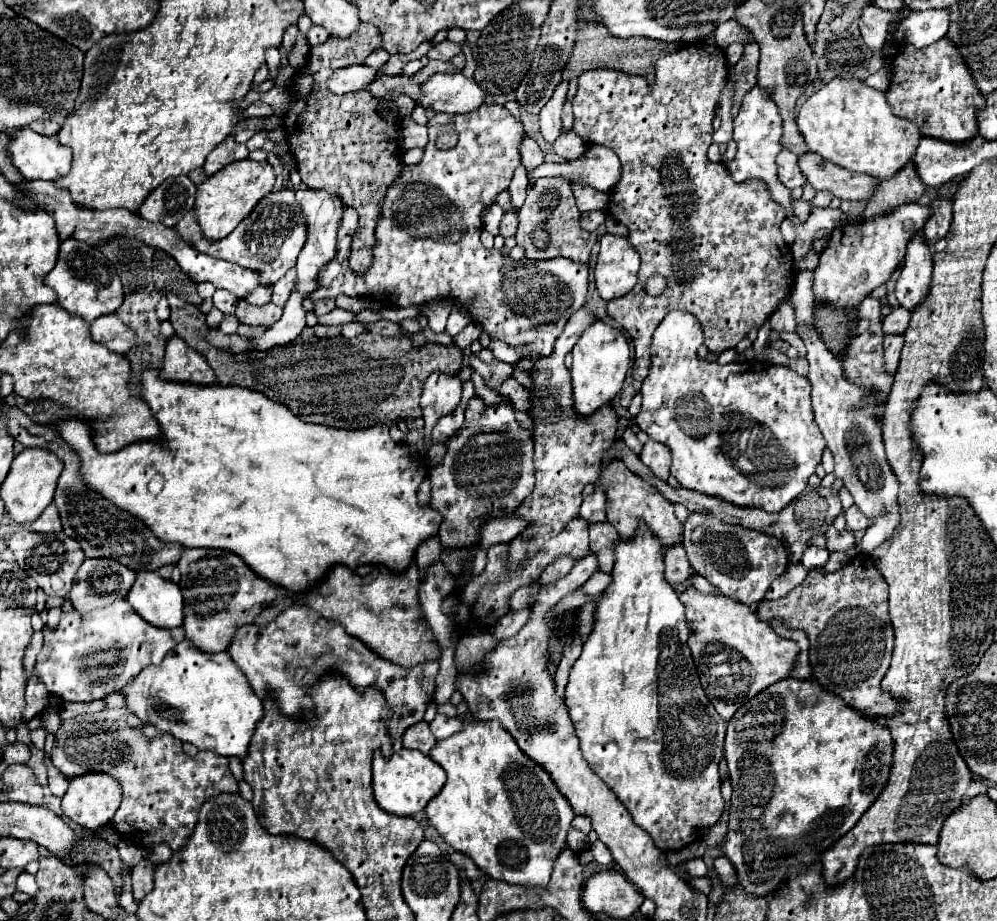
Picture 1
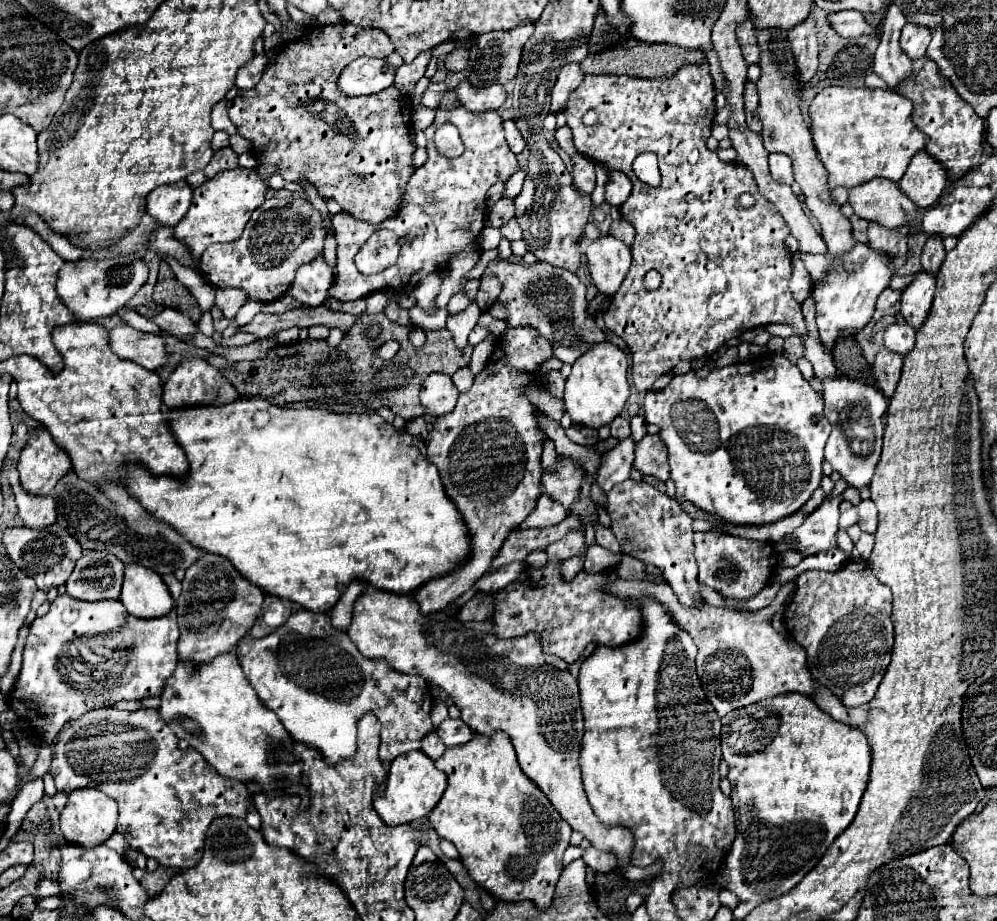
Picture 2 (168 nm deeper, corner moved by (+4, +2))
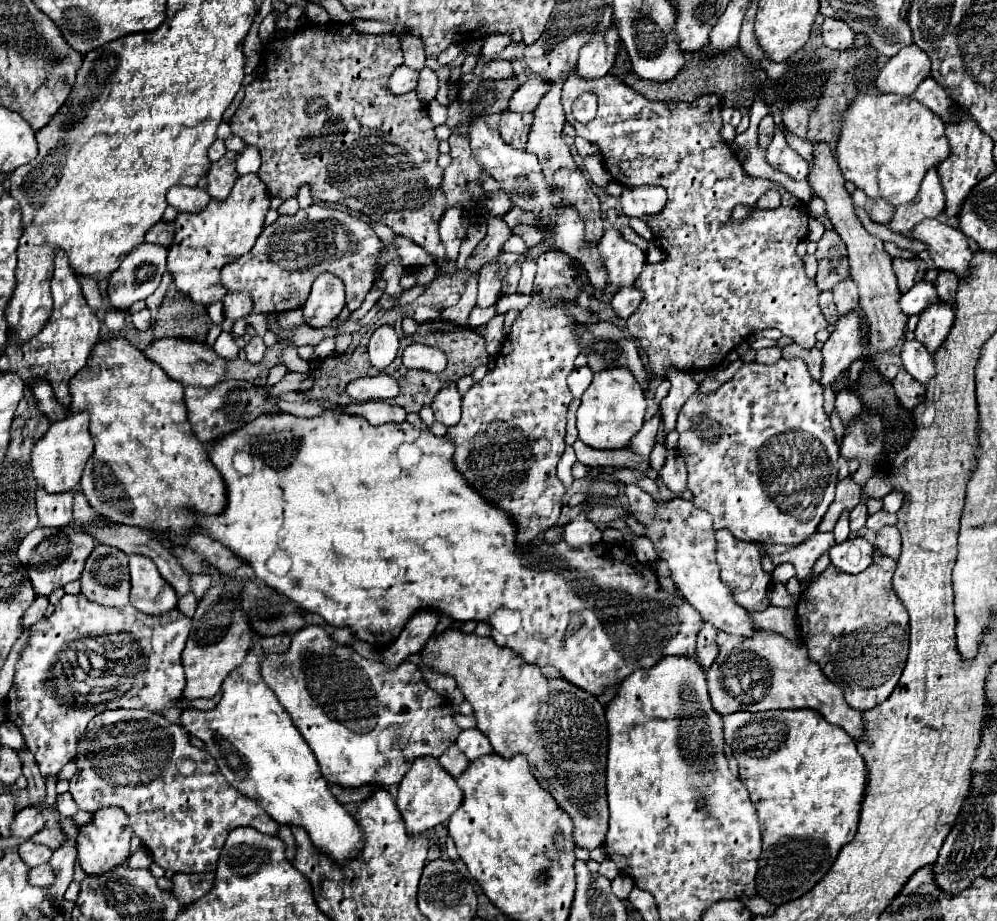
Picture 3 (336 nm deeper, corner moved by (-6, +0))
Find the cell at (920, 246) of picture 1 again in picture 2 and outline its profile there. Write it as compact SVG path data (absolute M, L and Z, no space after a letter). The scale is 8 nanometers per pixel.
M919 272L915 280L903 290L901 298L901 316L909 326L919 330L931 310L935 294L935 278L927 272Z

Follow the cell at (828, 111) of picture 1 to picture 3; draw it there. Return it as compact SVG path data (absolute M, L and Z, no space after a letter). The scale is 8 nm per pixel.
M859 94L845 112L839 114L839 138L835 146L835 156L845 180L853 182L869 198L885 198L891 204L905 204L915 198L925 172L949 154L949 144L945 138L943 120L931 112L927 106L897 94Z

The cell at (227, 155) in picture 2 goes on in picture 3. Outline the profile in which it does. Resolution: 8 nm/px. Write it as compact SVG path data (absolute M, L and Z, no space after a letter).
M227 152L221 160L213 162L207 180L209 180L209 194L215 200L225 200L225 196L231 192L231 184L239 178L235 170L235 160L237 152Z

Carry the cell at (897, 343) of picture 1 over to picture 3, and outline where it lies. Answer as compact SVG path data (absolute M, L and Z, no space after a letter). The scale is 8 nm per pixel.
M899 368L895 380L893 380L893 388L895 388L895 394L899 398L899 402L907 408L907 410L913 410L915 404L923 402L923 384L919 384L915 378L911 378L911 374L905 370L905 368Z

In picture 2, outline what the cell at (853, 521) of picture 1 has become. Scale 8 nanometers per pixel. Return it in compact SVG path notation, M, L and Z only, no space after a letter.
M863 500L859 506L857 506L857 512L861 516L859 520L859 526L863 532L869 532L869 534L875 534L877 532L877 508L873 506L873 500Z

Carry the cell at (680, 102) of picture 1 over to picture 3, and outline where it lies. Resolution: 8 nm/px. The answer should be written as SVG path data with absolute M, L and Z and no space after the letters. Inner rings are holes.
M571 74L563 86L567 116L571 114L573 100L583 92L593 92L599 98L597 116L587 124L571 124L577 130L577 136L599 148L603 166L611 178L629 188L653 185L667 190L663 212L643 218L653 232L653 240L665 252L665 258L657 264L645 264L643 272L635 280L635 288L643 294L643 300L625 324L647 356L649 374L653 378L667 378L671 368L681 372L717 368L735 346L763 328L777 328L799 346L813 348L817 344L815 334L827 328L827 320L817 304L819 290L815 282L807 280L803 260L795 252L797 244L807 236L807 204L789 194L781 184L765 178L751 178L743 172L735 152L719 132L723 108L721 98L717 94L707 94L693 102L655 102L647 100L615 76L607 74L603 80L585 82ZM767 190L777 190L781 194L781 204L777 208L755 208L745 224L729 222L731 210L737 204L755 204Z

